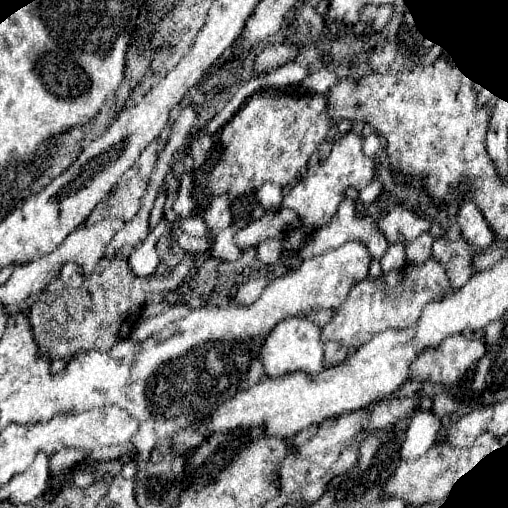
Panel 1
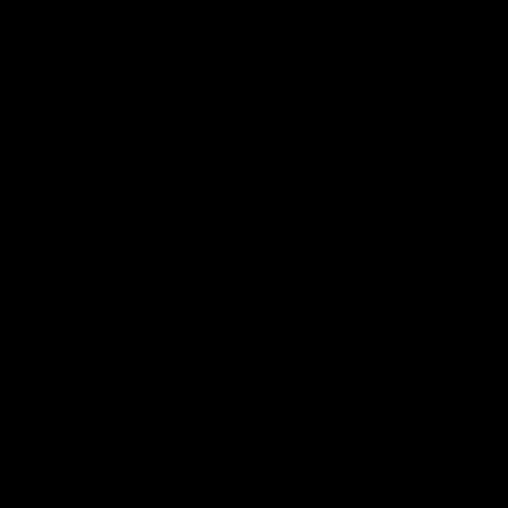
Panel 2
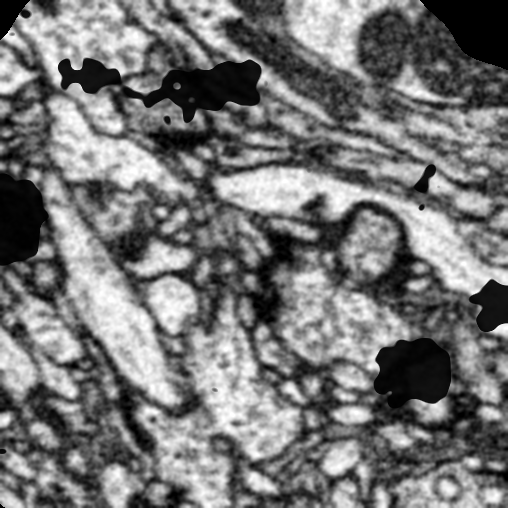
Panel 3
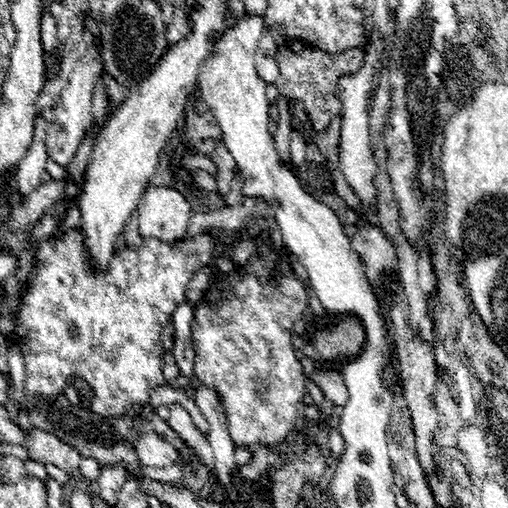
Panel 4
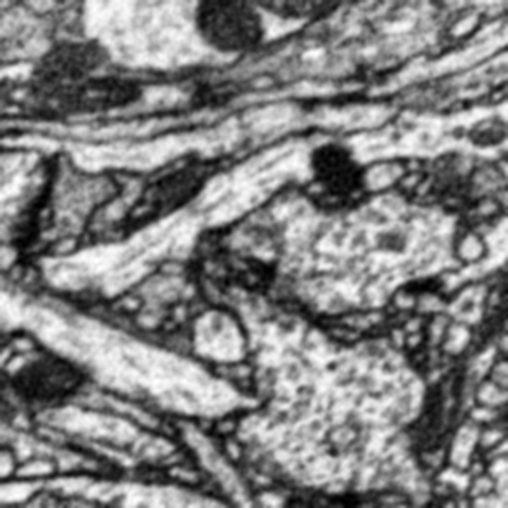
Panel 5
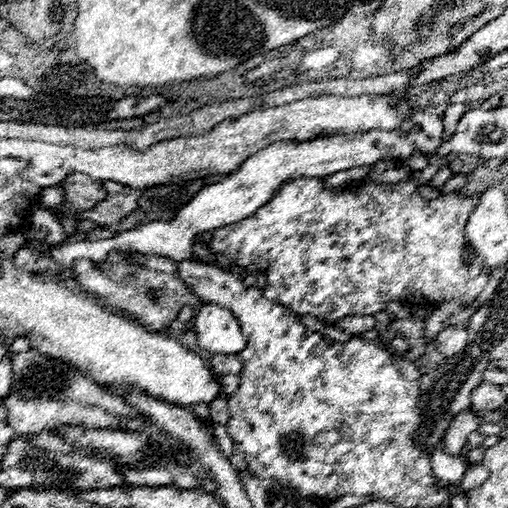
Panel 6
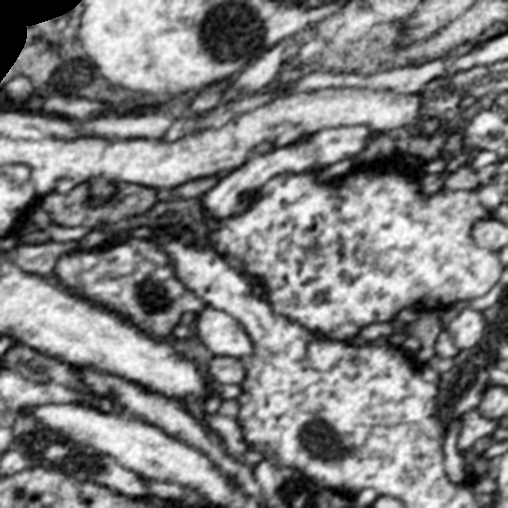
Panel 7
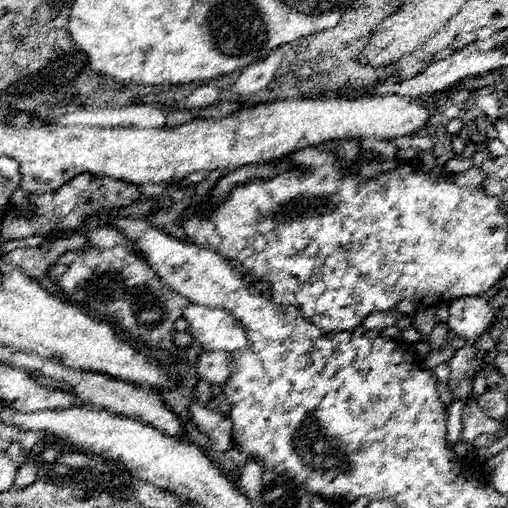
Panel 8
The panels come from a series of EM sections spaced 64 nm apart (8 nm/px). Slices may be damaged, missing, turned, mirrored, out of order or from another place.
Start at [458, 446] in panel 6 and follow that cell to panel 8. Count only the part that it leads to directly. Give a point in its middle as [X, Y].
[475, 423]

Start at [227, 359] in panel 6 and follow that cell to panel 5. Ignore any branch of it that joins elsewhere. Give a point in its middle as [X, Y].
[237, 372]

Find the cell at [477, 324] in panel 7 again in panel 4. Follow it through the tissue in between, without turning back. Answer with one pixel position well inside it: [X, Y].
[154, 451]

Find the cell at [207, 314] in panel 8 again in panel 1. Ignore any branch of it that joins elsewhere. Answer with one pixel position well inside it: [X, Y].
[295, 344]

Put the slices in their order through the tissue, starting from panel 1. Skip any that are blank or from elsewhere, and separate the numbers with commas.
1, 3, 4, 5, 6, 7, 8

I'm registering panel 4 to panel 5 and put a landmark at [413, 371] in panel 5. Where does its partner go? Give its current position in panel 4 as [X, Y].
[132, 407]

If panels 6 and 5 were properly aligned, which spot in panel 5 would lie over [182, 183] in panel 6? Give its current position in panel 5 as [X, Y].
[194, 170]

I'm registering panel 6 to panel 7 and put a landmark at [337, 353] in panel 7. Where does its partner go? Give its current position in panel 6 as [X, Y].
[320, 344]

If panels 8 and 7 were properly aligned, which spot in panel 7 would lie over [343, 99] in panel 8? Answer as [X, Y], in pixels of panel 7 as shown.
[345, 90]

